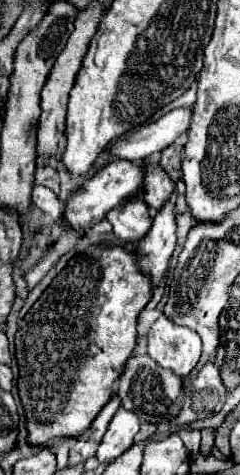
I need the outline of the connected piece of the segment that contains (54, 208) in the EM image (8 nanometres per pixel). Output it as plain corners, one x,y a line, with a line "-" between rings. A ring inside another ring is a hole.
37,185
33,189
33,203
35,207
39,207
43,213
51,213
53,215
53,221
61,221
61,215
63,215
63,205
59,201
59,197
49,189
49,187
43,187
43,185

